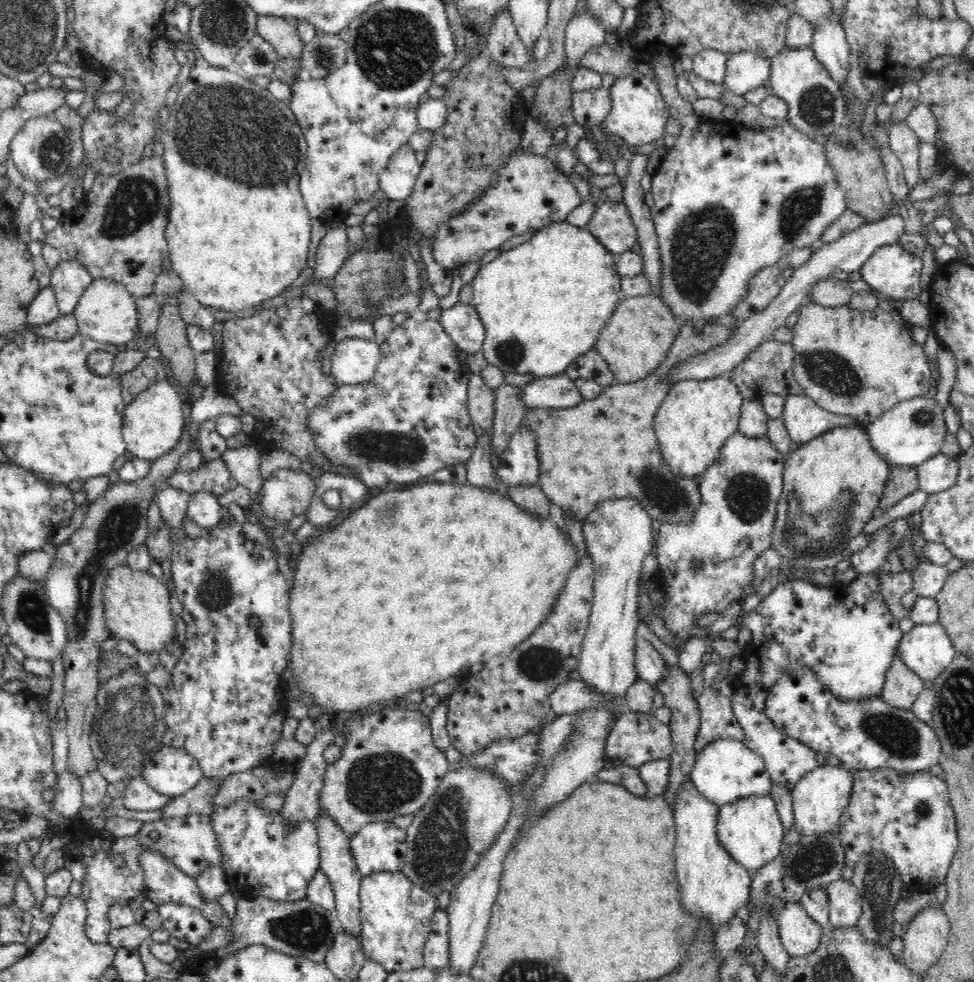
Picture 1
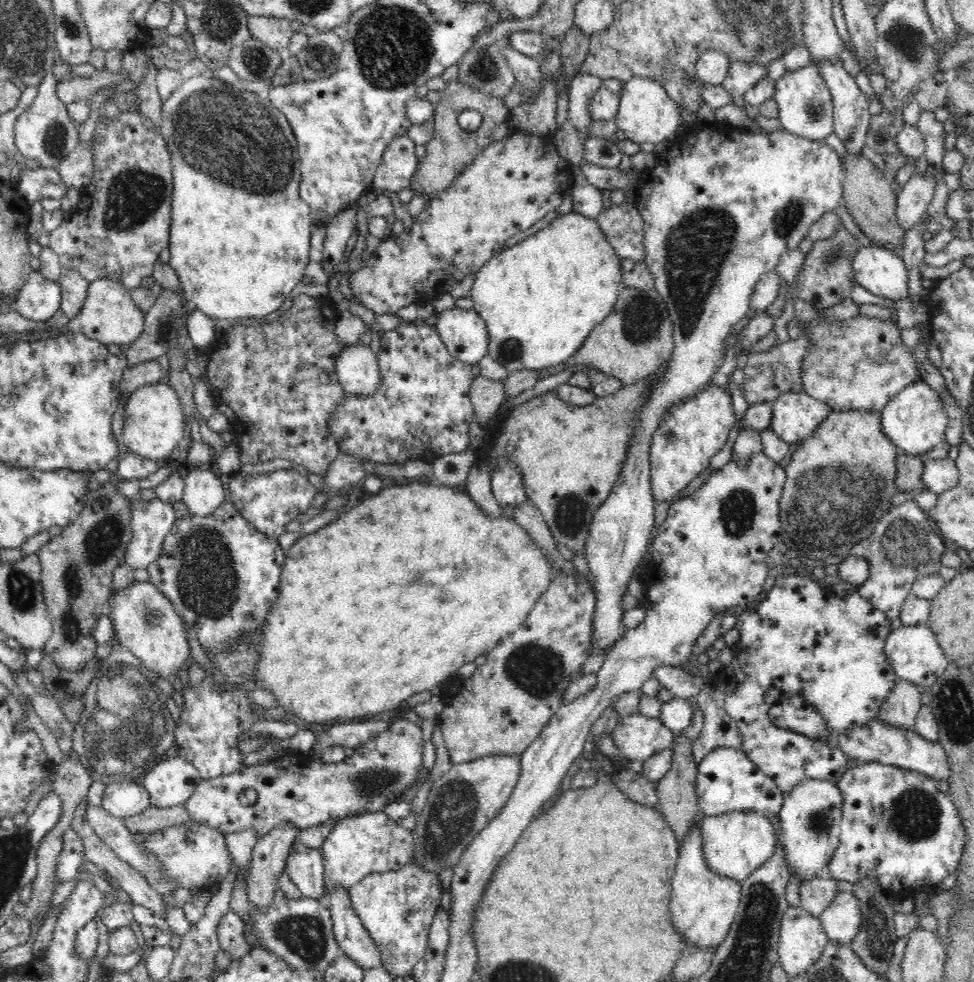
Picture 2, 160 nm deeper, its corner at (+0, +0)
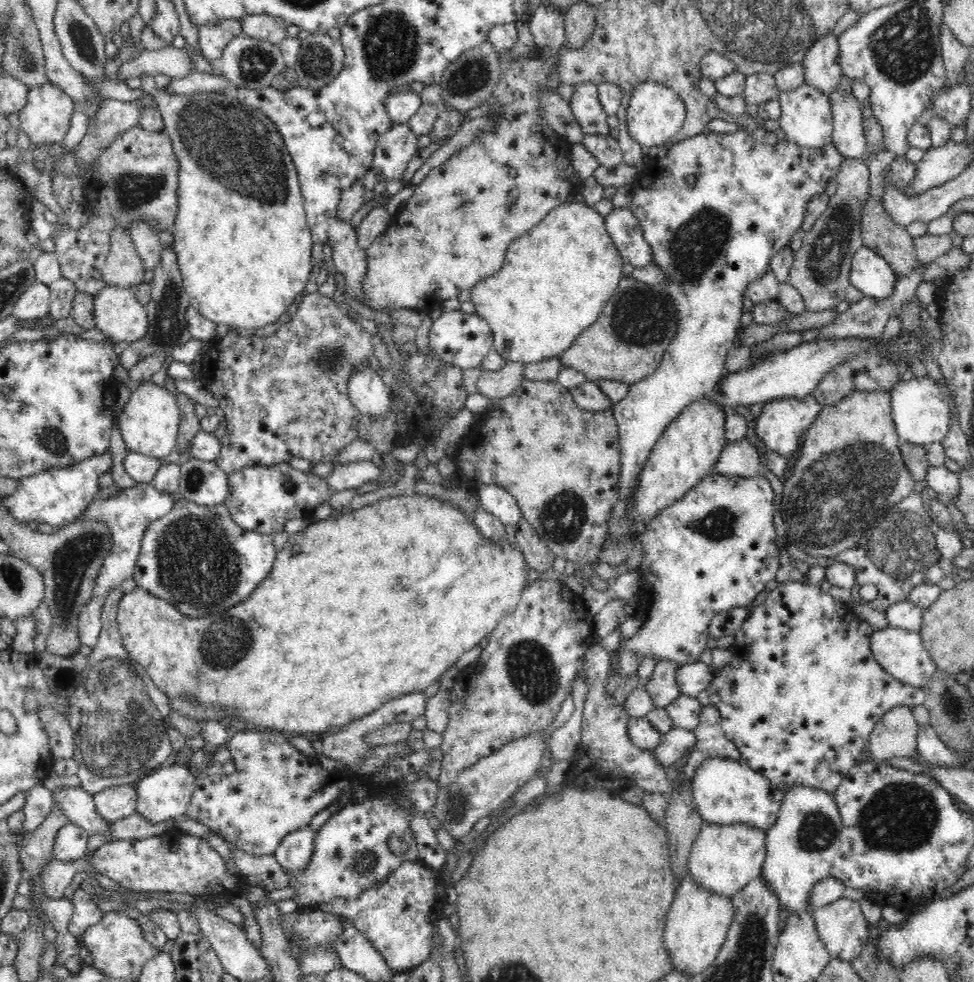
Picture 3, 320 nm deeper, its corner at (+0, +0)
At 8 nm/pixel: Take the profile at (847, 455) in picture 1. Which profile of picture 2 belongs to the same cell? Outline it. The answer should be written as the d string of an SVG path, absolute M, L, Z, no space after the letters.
M847 410L847 411L830 411L830 414L819 424L819 427L812 434L804 437L800 441L799 447L791 455L790 463L785 468L786 482L780 499L780 521L781 521L781 541L785 543L792 551L797 554L796 564L800 568L812 569L816 566L827 566L830 564L839 565L848 557L854 546L857 546L861 541L869 538L874 532L876 524L881 522L881 519L889 511L890 502L896 494L896 445L888 440L882 430L880 423L880 411L868 410Z

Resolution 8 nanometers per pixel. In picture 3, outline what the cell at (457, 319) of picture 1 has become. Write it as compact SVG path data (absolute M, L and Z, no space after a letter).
M461 310L439 312L429 330L429 346L443 362L461 369L478 368L489 350L493 349L493 332L488 322L476 313L468 314Z

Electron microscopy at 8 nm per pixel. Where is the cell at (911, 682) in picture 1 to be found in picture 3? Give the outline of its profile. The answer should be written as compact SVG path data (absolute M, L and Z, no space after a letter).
M903 704L894 706L884 713L869 736L867 761L882 764L890 758L914 756L917 754L918 728L912 708Z

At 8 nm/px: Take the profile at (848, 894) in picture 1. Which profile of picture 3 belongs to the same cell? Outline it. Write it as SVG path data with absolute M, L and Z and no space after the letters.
M842 897L811 915L831 956L851 962L862 954L868 942L868 921L858 901Z

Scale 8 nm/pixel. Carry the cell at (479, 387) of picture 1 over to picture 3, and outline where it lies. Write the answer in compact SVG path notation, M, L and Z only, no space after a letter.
M506 361L497 371L482 370L477 383L477 395L486 396L493 401L507 397L516 390L523 381L525 364Z

